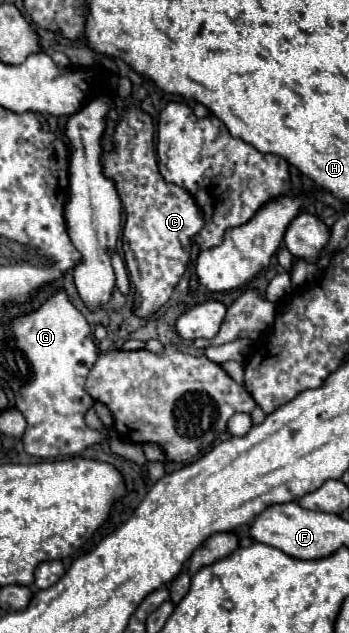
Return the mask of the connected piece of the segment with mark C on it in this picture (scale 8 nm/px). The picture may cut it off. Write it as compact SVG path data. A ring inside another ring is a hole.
M128 108L122 122L116 126L114 152L106 152L102 160L104 174L116 182L126 210L122 248L136 290L134 312L142 318L148 318L168 302L174 286L186 272L194 236L204 228L204 214L190 192L162 178L152 136L152 118L136 108Z

